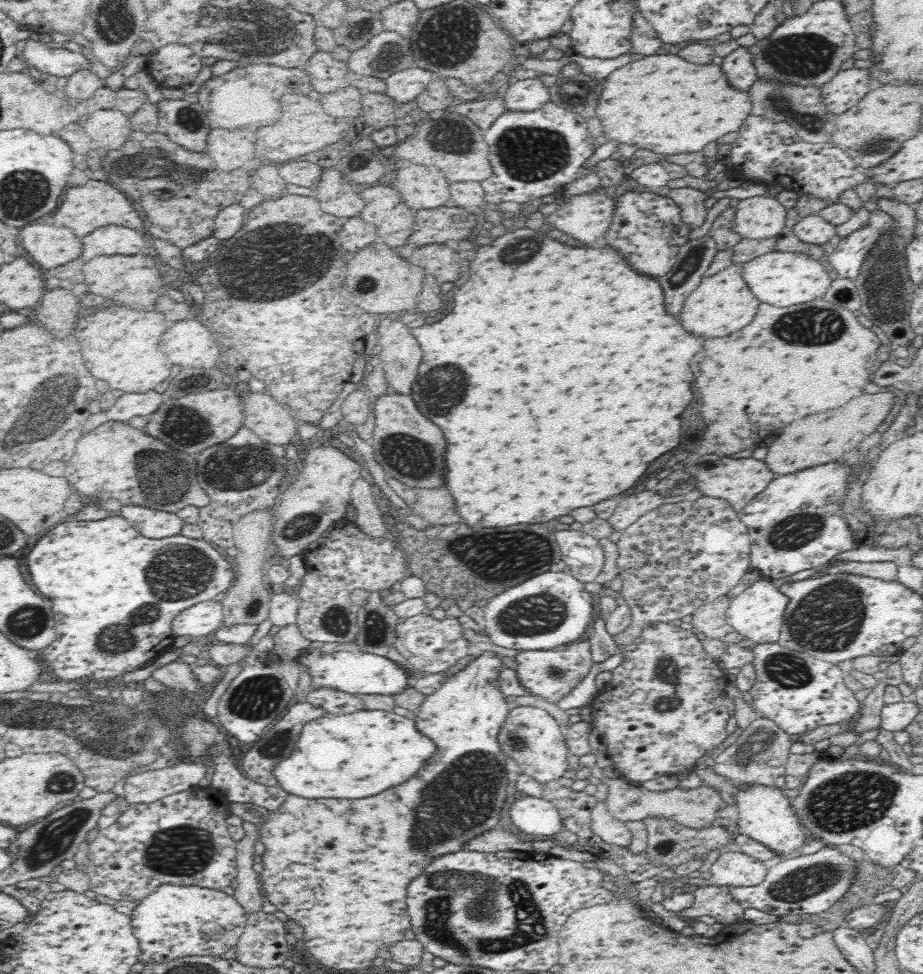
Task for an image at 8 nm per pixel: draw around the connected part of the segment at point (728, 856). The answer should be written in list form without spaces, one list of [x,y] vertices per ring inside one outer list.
[[[721,852],[711,865],[712,884],[716,886],[750,887],[762,884],[767,870],[762,861],[753,859],[744,853]]]

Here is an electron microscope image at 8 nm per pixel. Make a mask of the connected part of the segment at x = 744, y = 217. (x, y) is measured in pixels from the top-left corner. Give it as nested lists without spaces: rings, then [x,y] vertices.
[[[763,195],[739,200],[734,209],[732,230],[744,239],[772,239],[786,230],[786,213],[777,198]]]

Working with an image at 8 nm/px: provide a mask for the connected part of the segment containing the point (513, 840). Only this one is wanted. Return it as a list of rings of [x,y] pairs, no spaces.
[[[489,830],[480,836],[473,838],[467,844],[468,851],[476,852],[500,852],[512,851],[515,853],[534,852],[530,842],[522,842],[522,838],[510,834],[510,832],[502,832],[502,830]]]

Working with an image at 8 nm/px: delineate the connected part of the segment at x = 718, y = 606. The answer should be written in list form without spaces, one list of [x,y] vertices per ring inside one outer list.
[[[721,595],[716,600],[699,606],[691,614],[690,624],[710,639],[722,639],[734,629],[727,623],[725,612],[732,598]]]

